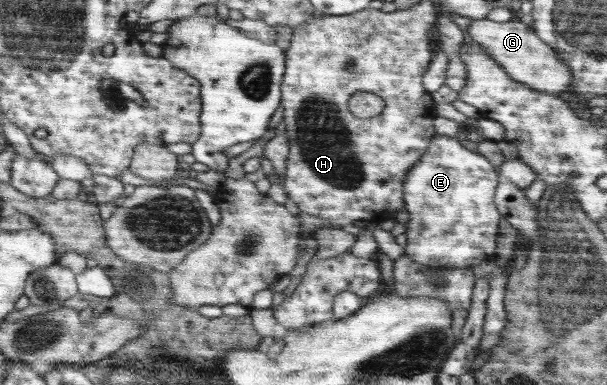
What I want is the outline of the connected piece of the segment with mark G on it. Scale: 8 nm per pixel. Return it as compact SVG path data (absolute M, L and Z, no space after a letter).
M490 19L473 20L467 31L472 42L487 49L488 54L515 81L531 87L533 90L559 94L569 90L571 69L567 68L555 52L555 49L535 35L532 25L511 19L507 22L495 22Z

